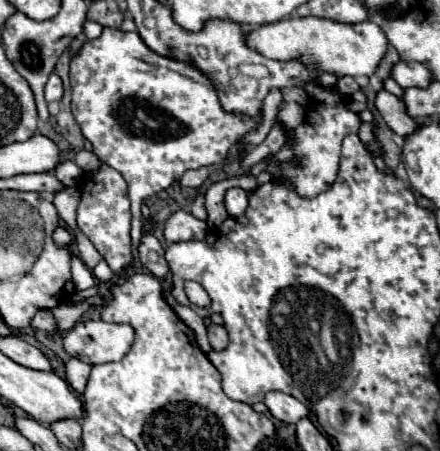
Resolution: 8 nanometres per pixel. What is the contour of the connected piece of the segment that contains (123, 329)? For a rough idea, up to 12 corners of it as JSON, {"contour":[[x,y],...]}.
{"contour":[[78,322],[64,350],[86,364],[118,362],[130,350],[130,326]]}

